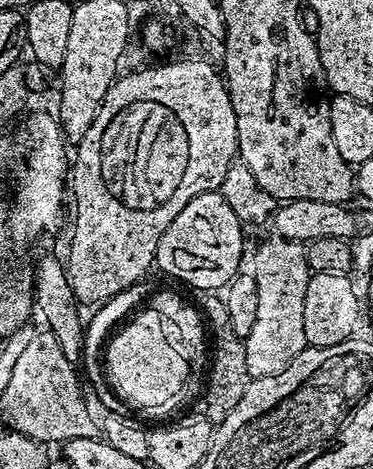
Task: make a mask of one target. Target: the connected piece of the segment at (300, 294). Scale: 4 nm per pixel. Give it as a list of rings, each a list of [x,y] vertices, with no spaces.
[[[276,234],[270,237],[270,240],[265,240],[258,246],[251,265],[253,277],[259,286],[259,311],[255,318],[255,326],[251,326],[251,334],[247,334],[243,339],[247,354],[247,370],[253,378],[279,374],[307,346],[303,334],[303,298],[307,294],[307,282],[311,273],[305,257],[306,245],[285,240]]]

